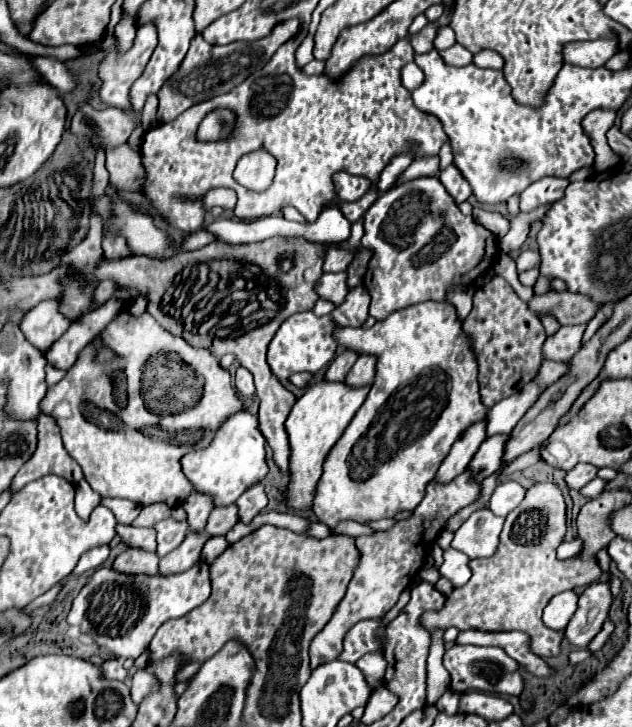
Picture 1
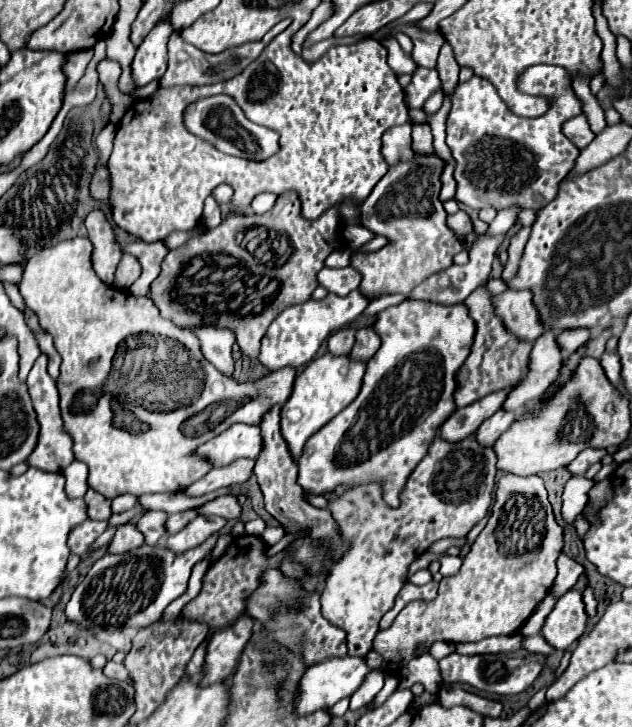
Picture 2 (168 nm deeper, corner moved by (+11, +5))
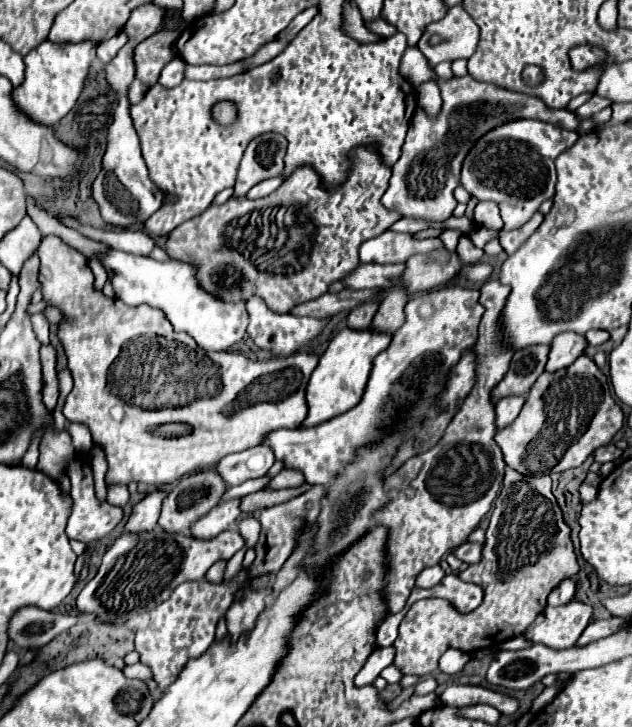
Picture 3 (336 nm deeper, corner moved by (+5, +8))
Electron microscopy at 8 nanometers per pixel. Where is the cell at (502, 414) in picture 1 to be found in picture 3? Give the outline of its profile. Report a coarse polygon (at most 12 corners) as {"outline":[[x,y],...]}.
{"outline":[[580,334],[554,336],[546,372],[570,366],[588,342]]}

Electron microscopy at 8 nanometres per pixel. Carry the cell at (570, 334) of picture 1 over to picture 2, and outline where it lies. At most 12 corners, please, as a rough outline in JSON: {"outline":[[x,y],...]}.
{"outline":[[568,329],[558,335],[564,353],[572,353],[592,339],[588,329]]}

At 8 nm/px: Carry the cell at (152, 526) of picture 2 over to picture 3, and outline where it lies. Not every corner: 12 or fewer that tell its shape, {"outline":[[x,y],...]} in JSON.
{"outline":[[214,470],[182,478],[158,524],[188,534],[226,484]]}

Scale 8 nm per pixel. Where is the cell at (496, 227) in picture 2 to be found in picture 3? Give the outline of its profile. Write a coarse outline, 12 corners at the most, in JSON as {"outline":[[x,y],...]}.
{"outline":[[476,228],[468,236],[478,248],[498,238],[500,230]]}

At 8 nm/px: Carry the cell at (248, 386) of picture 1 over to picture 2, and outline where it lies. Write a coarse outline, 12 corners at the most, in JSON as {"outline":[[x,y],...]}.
{"outline":[[190,329],[204,357],[222,373],[234,373],[232,329]]}

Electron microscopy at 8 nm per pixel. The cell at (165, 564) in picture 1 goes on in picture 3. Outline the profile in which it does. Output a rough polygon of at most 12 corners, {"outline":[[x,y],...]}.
{"outline":[[238,498],[218,504],[190,528],[192,538],[214,538],[240,518]]}

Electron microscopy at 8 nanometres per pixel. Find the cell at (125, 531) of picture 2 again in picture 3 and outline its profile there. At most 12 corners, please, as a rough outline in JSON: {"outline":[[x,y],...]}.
{"outline":[[164,492],[138,502],[126,532],[148,532],[156,526]]}

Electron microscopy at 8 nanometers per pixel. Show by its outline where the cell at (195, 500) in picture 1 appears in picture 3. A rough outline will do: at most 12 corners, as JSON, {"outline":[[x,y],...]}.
{"outline":[[254,446],[222,458],[226,486],[264,476],[272,450]]}

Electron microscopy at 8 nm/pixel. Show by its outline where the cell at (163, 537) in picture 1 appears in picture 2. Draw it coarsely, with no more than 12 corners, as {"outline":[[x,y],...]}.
{"outline":[[196,509],[168,517],[168,535],[178,533],[198,517]]}

